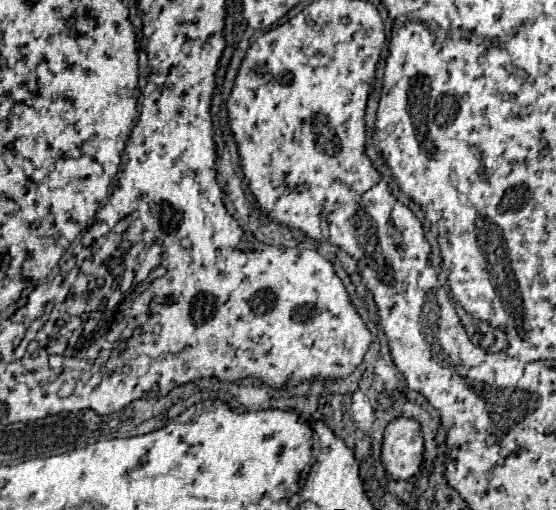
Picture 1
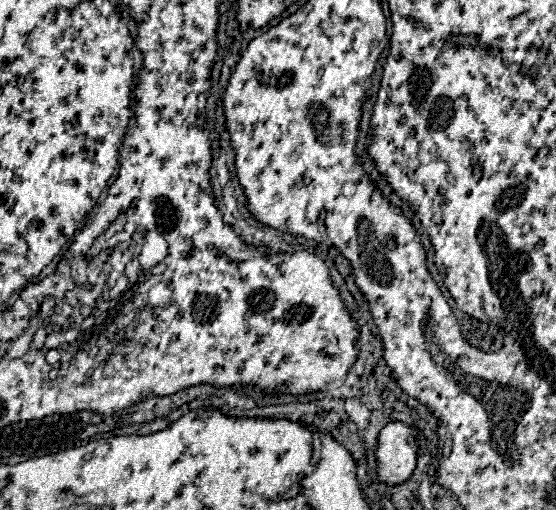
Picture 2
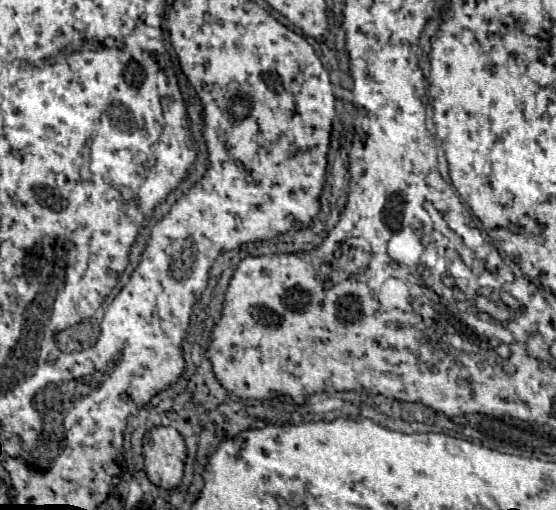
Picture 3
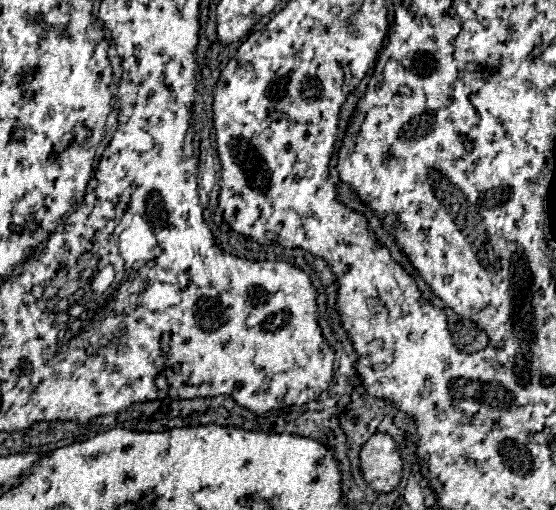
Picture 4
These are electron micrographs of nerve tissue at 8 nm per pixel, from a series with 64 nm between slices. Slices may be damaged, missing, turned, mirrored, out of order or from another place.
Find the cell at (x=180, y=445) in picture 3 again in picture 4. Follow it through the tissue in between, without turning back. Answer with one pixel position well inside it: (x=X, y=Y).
(x=380, y=461)

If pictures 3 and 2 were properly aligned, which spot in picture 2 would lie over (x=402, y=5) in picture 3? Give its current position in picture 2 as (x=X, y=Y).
(x=153, y=5)

